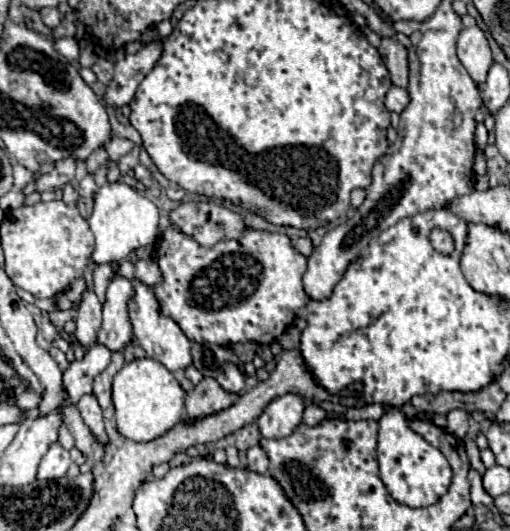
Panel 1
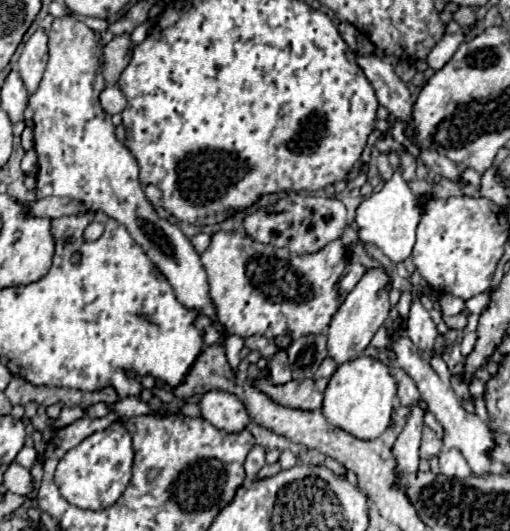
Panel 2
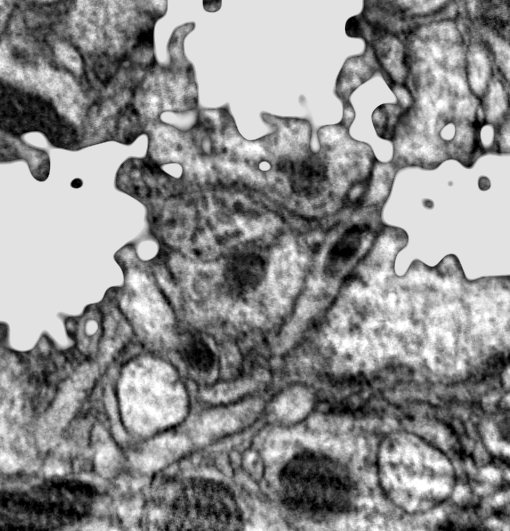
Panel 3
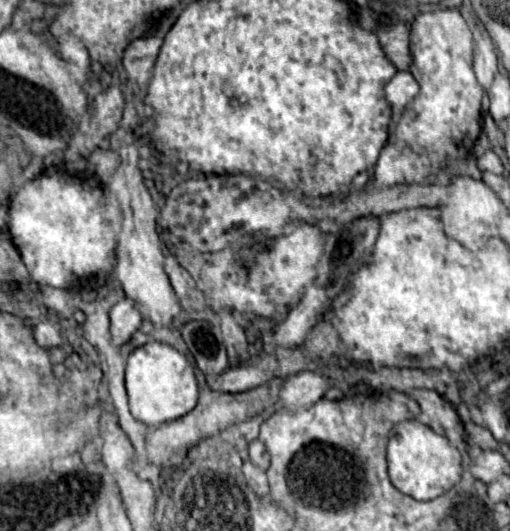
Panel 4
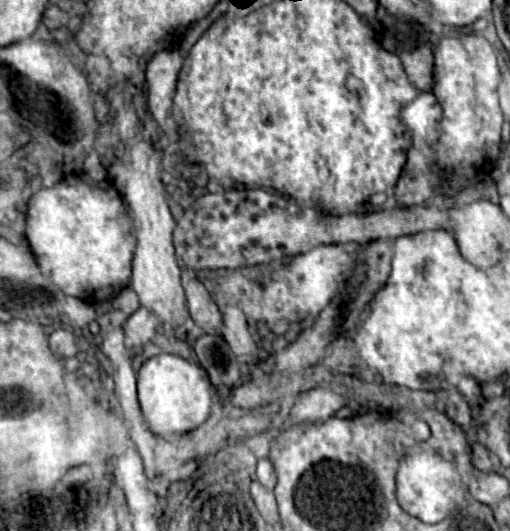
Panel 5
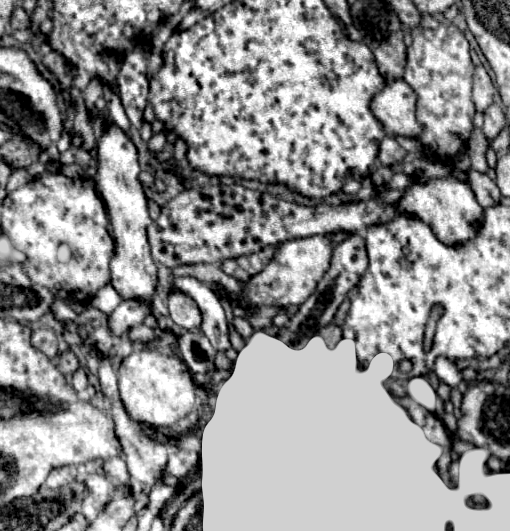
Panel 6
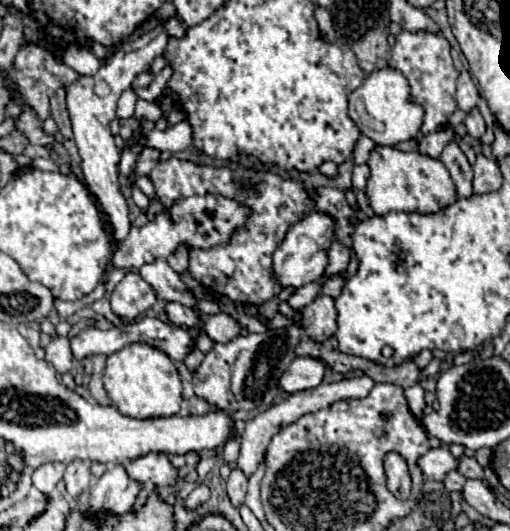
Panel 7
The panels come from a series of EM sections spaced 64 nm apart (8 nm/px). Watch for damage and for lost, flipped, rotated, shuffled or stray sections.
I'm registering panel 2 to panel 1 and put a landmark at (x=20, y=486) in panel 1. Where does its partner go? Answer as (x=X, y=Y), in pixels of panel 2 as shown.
(x=489, y=486)

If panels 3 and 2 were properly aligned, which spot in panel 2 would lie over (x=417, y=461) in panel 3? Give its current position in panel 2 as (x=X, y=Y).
(x=92, y=461)

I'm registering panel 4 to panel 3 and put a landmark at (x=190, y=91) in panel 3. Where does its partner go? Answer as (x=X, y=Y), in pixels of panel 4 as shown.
(x=195, y=81)

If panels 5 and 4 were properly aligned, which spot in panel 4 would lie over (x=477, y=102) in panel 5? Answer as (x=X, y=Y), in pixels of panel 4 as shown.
(x=454, y=78)

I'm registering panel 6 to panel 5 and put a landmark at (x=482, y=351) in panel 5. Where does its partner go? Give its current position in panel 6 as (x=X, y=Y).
(x=462, y=339)

